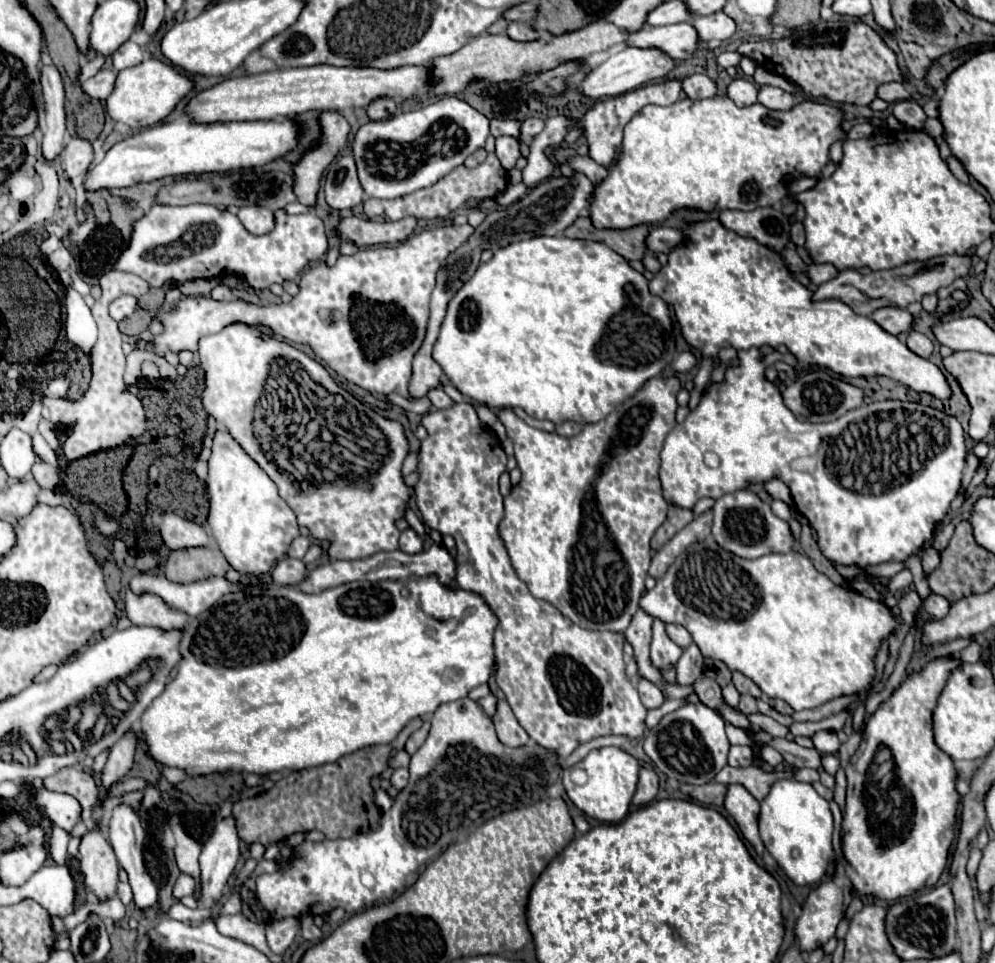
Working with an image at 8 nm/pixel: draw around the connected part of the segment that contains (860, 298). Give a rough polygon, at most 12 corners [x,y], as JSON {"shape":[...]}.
{"shape":[[969,255],[911,261],[891,271],[839,271],[813,301],[857,315],[907,309],[965,277]]}

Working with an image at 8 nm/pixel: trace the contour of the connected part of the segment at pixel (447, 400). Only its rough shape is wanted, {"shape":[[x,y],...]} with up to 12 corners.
{"shape":[[431,389],[429,399],[437,409],[455,405],[443,389]]}

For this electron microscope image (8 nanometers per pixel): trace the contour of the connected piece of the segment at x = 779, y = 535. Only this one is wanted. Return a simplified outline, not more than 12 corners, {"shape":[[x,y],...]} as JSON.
{"shape":[[751,491],[713,507],[713,539],[743,559],[793,549],[789,523]]}

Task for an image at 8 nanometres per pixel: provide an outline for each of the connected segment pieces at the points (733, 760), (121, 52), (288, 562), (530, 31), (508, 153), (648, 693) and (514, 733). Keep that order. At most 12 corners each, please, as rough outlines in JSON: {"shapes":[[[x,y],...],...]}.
{"shapes":[[[731,747],[729,765],[749,767],[753,765],[751,747]],[[125,41],[113,53],[113,67],[127,69],[143,61],[137,43]],[[281,559],[271,571],[279,585],[299,585],[307,579],[305,563]],[[509,23],[507,35],[513,41],[537,41],[529,23]],[[497,137],[497,157],[505,171],[521,157],[513,137]],[[637,679],[641,703],[647,709],[661,707],[665,697],[657,685]],[[499,701],[493,723],[507,747],[523,747],[529,735],[505,701]]]}

